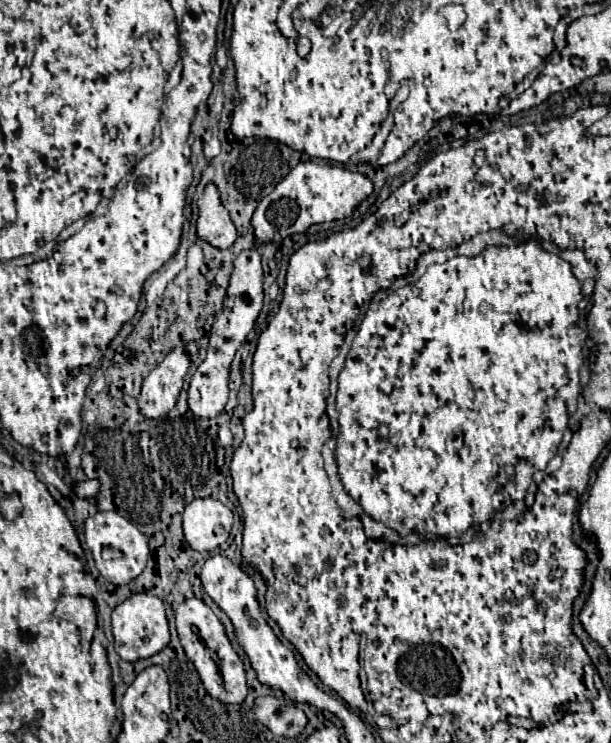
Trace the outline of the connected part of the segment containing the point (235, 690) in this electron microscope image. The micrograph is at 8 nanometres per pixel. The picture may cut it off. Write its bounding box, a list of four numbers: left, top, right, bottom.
[175,598,247,704]

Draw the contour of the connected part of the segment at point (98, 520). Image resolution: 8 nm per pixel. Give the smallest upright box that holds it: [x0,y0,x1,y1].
[85,512,149,584]

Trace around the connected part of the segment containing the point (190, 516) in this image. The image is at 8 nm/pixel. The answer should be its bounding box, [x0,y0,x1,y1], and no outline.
[183,498,233,552]

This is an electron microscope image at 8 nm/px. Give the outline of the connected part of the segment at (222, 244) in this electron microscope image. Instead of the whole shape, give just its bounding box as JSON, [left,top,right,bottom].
[197,184,237,248]

